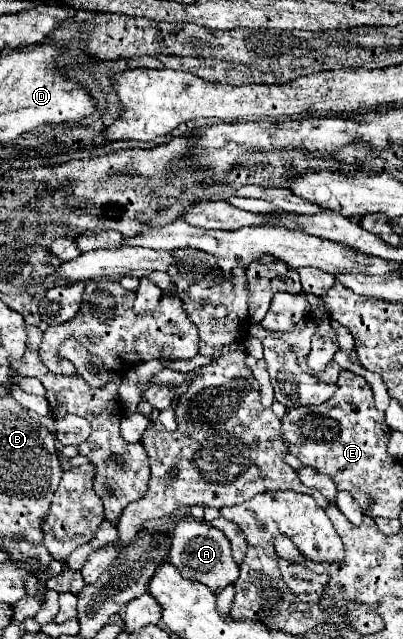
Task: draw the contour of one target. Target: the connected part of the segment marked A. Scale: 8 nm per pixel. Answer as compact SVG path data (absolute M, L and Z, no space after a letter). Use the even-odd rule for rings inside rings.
M187 518L185 522L177 524L177 528L173 530L169 562L179 570L181 576L205 584L213 594L219 594L219 590L227 588L229 584L235 584L239 578L239 566L233 562L231 546L225 534L221 534L215 526L201 524L193 518Z

